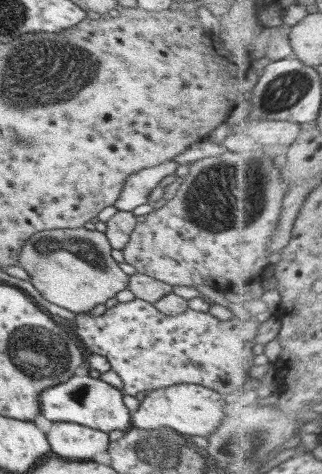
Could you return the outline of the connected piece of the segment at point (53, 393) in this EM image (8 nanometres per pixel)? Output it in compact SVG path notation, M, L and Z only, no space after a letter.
M72 375L66 382L41 390L40 414L51 422L71 422L105 433L110 430L126 432L131 427L131 422L130 411L123 403L123 395L117 388L110 386L107 382L102 382L99 378L92 378L89 375Z

